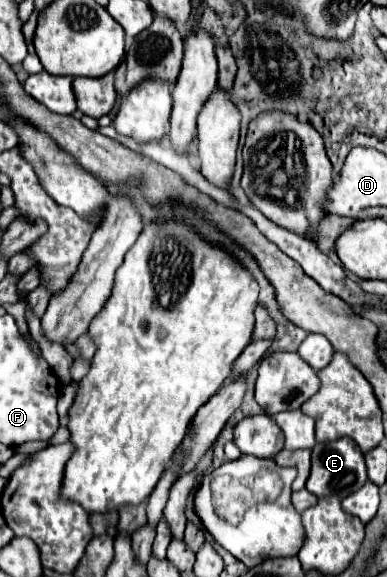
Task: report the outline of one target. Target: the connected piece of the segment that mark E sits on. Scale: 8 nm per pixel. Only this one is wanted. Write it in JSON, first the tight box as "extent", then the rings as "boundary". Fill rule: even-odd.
{"extent":[306,437,368,499],"boundary":[[[342,437],[332,443],[316,443],[312,447],[312,473],[306,481],[306,489],[318,497],[336,495],[338,499],[344,499],[358,491],[368,481],[366,475],[366,463],[360,447],[350,439]]]}

